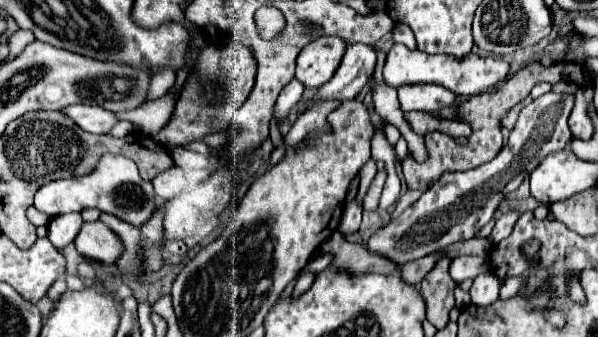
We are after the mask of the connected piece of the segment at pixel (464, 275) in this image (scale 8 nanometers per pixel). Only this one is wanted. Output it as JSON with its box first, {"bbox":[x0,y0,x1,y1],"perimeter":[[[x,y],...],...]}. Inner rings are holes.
{"bbox":[450,257,490,283],"perimeter":[[[456,257],[450,265],[450,275],[456,283],[464,279],[474,279],[486,271],[490,271],[490,265],[482,257]]]}

